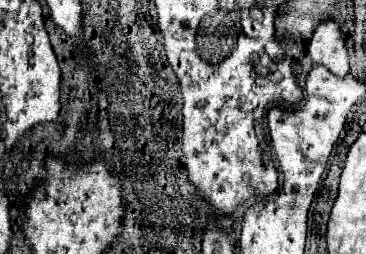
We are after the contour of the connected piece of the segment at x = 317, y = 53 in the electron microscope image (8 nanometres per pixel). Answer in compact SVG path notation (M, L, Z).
M326 19L316 27L308 43L308 53L314 63L324 63L334 75L344 77L348 73L346 41L340 27L332 19Z

